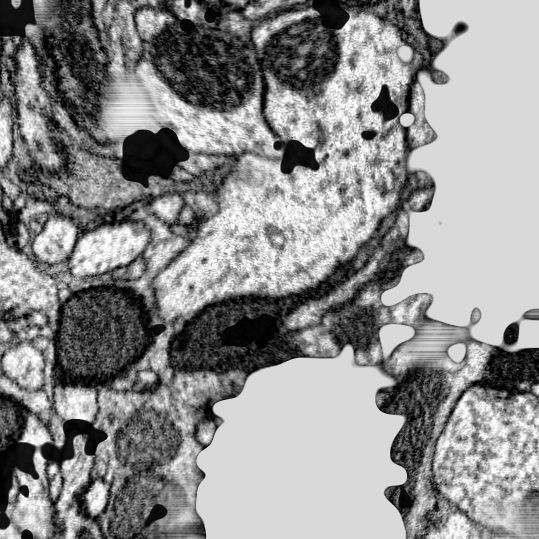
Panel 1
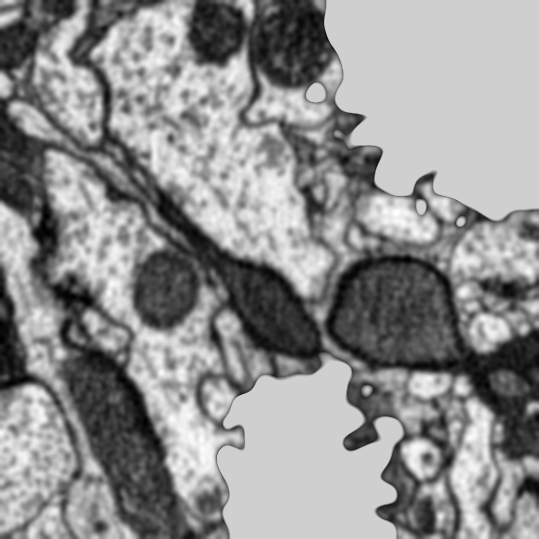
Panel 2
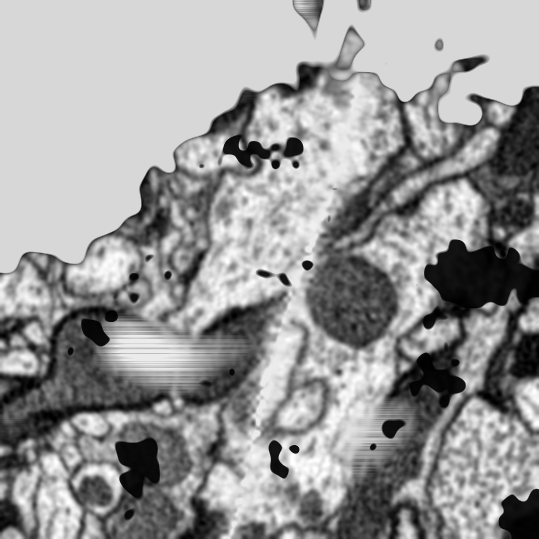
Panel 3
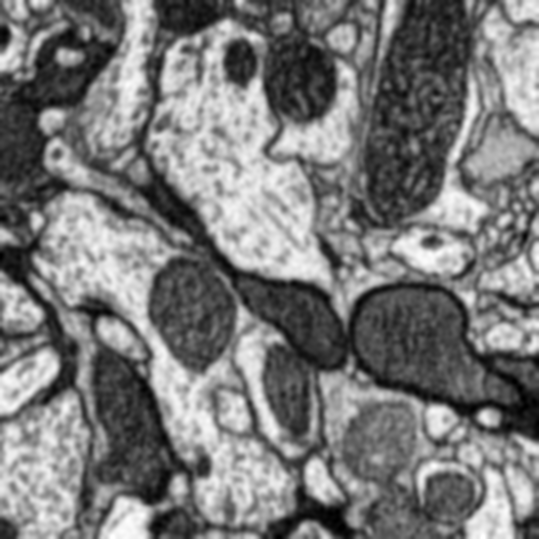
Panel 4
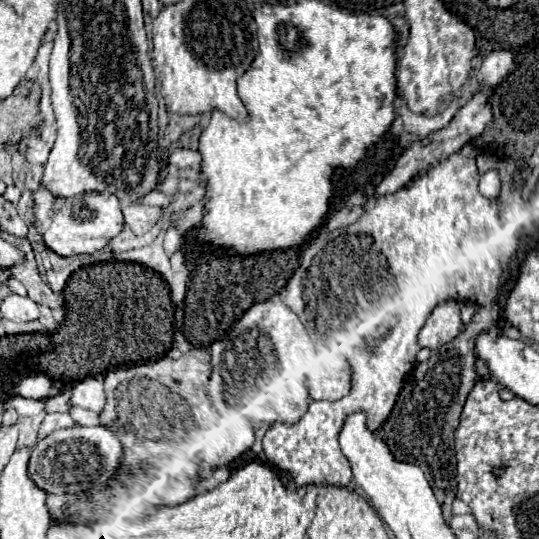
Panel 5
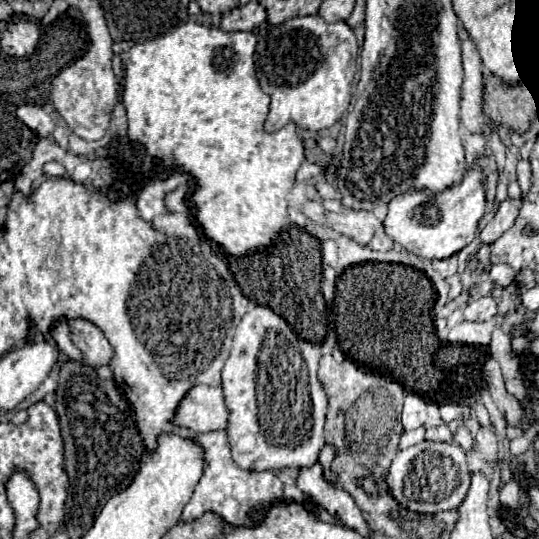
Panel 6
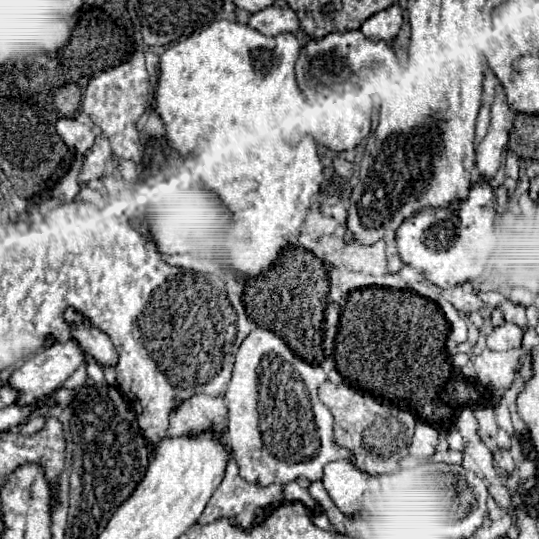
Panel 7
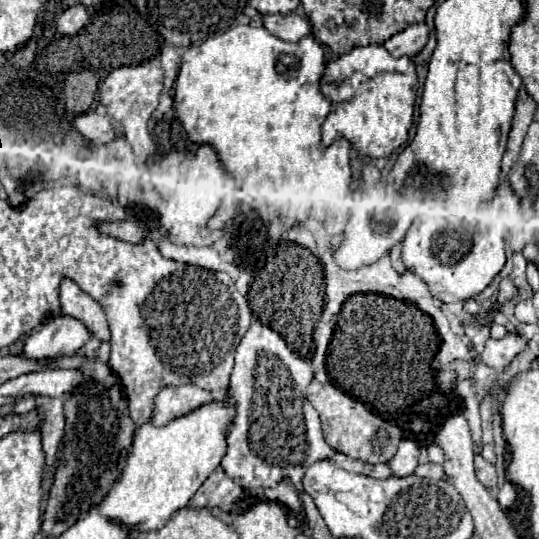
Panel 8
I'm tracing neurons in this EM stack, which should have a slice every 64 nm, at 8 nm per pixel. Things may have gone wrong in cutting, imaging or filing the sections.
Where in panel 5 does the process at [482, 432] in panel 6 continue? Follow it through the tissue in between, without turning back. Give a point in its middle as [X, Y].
[0, 453]

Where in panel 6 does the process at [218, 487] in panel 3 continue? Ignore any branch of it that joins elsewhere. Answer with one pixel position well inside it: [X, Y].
[338, 503]

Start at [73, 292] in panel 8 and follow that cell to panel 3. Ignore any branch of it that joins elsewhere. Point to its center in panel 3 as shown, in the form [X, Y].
[440, 333]

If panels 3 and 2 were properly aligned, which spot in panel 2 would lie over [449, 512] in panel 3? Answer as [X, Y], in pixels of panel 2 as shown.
[48, 483]

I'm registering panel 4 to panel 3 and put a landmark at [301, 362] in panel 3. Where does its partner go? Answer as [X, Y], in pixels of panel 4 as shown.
[242, 371]

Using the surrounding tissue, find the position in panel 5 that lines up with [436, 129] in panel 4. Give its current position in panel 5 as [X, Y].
[89, 91]

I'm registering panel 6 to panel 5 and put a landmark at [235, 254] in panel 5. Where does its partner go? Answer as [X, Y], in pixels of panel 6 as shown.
[277, 259]

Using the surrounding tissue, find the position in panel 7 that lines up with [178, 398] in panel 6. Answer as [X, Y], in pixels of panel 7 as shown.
[184, 409]

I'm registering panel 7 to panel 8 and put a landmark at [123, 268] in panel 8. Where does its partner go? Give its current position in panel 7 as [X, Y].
[119, 283]

